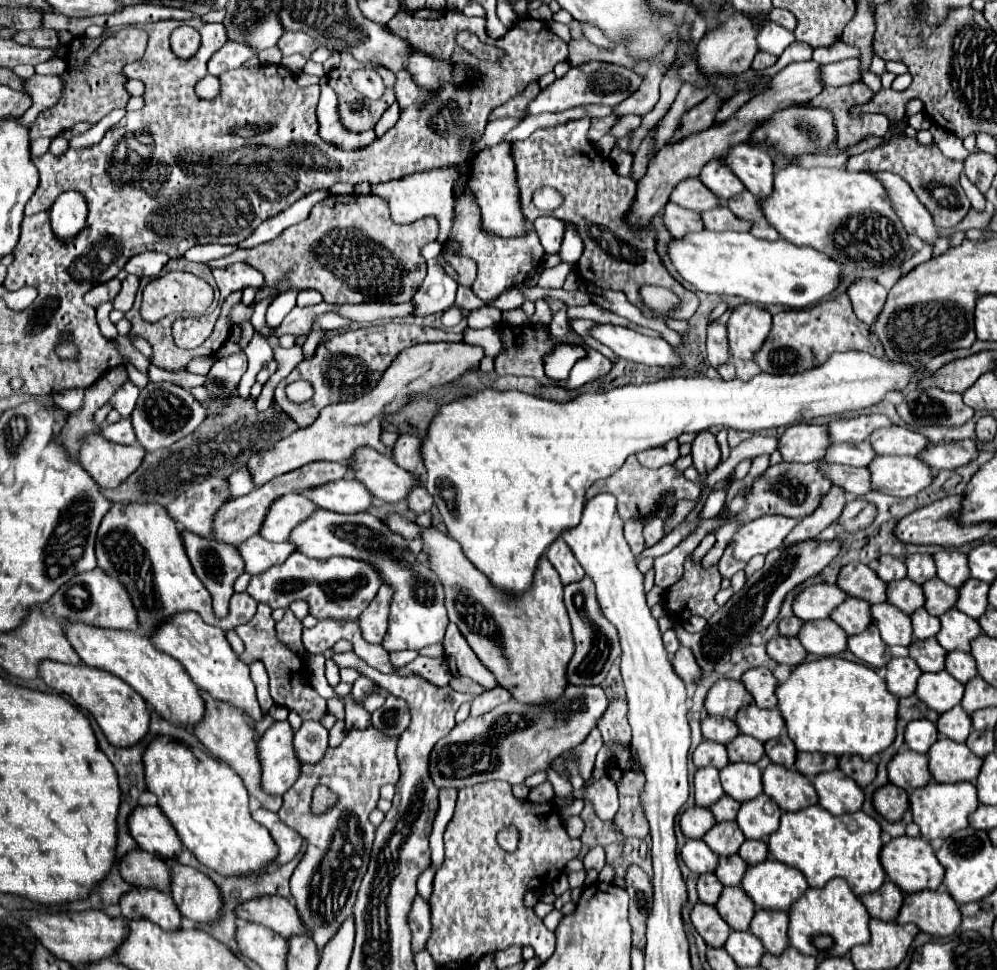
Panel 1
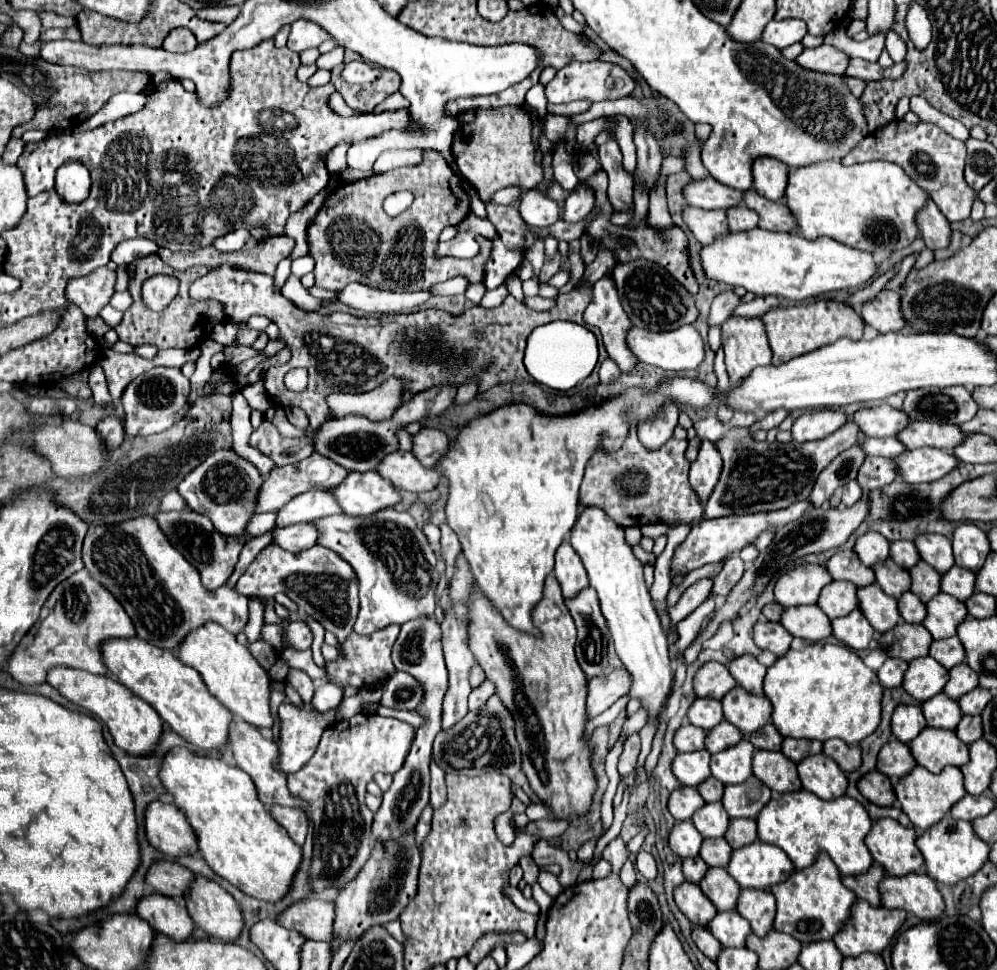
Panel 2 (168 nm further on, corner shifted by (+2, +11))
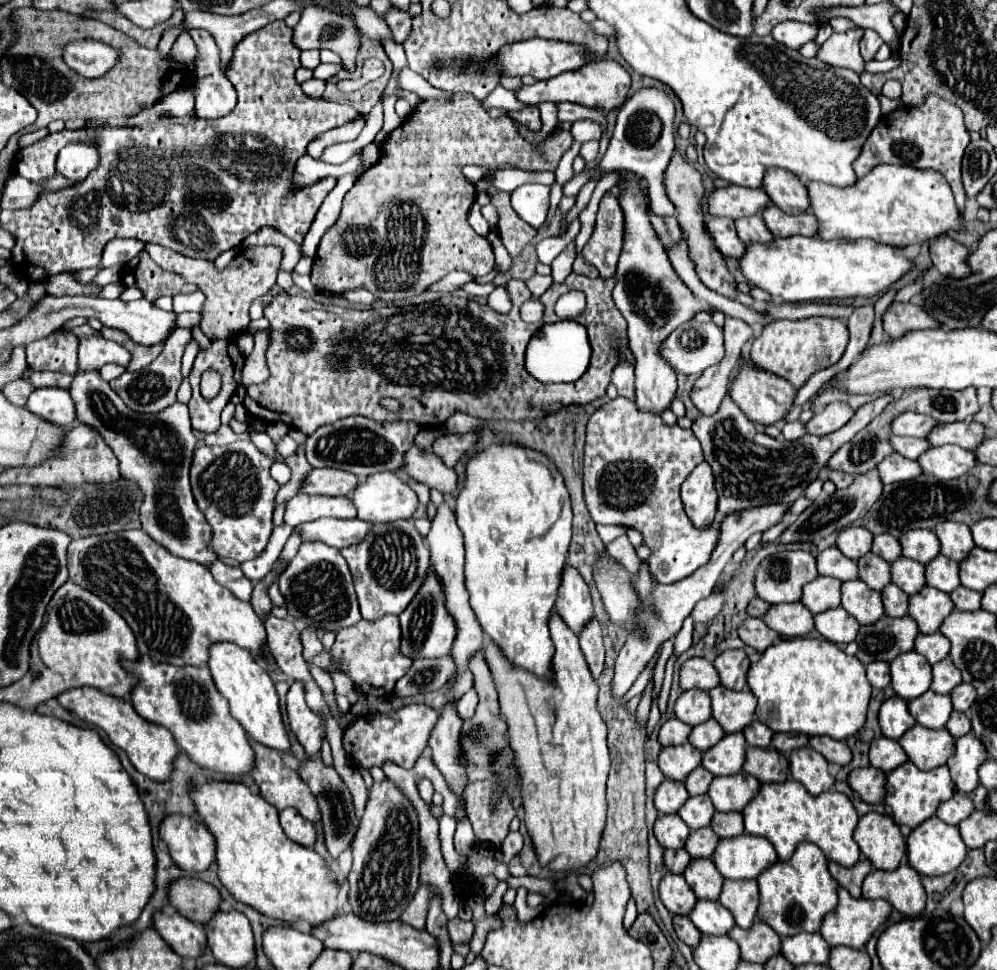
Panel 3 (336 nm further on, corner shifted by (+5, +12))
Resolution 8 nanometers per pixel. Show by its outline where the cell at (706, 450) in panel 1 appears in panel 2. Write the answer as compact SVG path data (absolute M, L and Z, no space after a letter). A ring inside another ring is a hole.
M703 438L701 446L699 446L699 456L691 464L691 470L689 470L689 482L691 482L693 490L699 494L701 504L709 498L713 486L717 484L721 466L723 466L723 460L721 460L719 450L715 448L715 444L711 440Z

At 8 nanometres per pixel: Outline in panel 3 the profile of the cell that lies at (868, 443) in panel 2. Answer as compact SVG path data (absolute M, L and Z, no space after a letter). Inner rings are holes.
M892 437L892 447L896 453L908 457L908 459L918 459L924 451L928 451L932 445L928 439L918 439L918 437Z

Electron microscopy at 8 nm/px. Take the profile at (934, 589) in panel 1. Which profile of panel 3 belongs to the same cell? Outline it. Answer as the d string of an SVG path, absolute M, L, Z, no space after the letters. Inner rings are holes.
M898 557L896 561L890 563L890 571L892 571L892 583L898 585L906 595L914 595L916 591L920 591L926 581L924 581L924 565L912 561L912 559L904 559Z

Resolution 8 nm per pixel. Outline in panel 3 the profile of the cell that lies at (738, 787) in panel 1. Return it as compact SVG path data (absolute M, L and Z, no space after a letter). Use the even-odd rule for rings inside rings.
M726 733L714 747L702 753L702 767L712 775L734 775L744 765L746 739L738 733Z

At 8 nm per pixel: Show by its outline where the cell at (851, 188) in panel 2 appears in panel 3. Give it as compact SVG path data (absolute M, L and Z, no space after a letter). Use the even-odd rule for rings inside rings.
M878 165L868 173L866 177L858 179L852 187L834 187L826 183L808 183L808 195L810 195L810 209L820 221L820 239L874 239L884 241L890 245L912 245L912 243L924 243L930 239L936 239L940 235L958 233L964 229L962 213L958 211L954 203L954 195L950 191L950 185L944 181L944 177L938 171L932 169L916 169L916 167L904 167L904 165Z

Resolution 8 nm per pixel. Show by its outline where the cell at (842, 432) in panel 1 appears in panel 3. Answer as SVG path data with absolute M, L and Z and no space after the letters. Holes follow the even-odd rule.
M904 413L892 423L894 435L908 435L908 437L928 437L928 433L940 425L934 417L928 415L916 415L916 413Z

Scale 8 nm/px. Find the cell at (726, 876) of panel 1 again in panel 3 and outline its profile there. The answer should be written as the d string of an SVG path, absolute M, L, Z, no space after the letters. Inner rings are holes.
M704 827L704 829L696 829L696 831L690 831L686 843L684 843L684 849L690 853L690 857L712 857L716 845L718 845L718 837L716 833L712 833L710 827Z

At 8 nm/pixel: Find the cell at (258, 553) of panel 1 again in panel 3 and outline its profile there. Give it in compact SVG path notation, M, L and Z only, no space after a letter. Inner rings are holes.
M318 519L298 525L302 541L320 539L332 547L350 547L360 543L372 529L372 523L360 519Z

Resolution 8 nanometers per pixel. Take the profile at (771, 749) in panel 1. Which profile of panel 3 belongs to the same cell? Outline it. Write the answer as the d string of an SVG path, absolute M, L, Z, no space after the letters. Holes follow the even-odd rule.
M752 721L750 725L744 727L744 737L748 745L754 745L754 747L770 747L772 735L774 733L760 721Z

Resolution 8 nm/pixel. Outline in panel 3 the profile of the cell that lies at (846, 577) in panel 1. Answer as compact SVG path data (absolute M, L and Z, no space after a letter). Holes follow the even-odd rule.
M836 547L820 551L816 555L816 563L818 563L820 575L830 575L830 577L836 577L840 581L858 579L856 563L852 559L844 557L844 553L840 553L840 549L836 549Z

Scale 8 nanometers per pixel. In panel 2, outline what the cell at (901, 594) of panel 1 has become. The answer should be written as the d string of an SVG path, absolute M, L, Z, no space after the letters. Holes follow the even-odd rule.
M893 560L881 562L879 566L873 566L873 572L875 572L877 584L883 588L883 592L893 598L899 598L903 592L907 592L911 588L909 570L895 564Z

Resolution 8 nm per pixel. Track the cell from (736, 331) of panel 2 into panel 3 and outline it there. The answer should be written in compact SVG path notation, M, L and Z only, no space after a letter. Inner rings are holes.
M746 361L744 367L738 367L736 373L738 375L732 379L730 395L736 401L736 405L746 413L746 417L755 424L757 431L764 433L766 426L776 425L776 423L784 421L784 417L788 415L788 411L794 405L794 399L798 395L798 389L792 387L782 377L776 377L776 375L772 375L768 371L762 371L762 369L752 367L748 361Z

